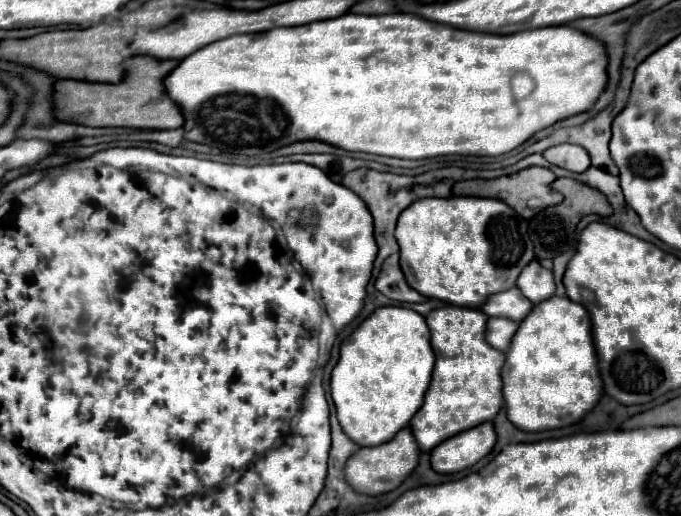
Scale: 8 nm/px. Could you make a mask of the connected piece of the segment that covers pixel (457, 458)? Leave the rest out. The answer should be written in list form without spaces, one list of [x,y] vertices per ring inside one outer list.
[[[481,423],[471,431],[463,431],[463,435],[455,435],[435,451],[431,451],[431,467],[437,473],[457,473],[473,467],[481,457],[485,457],[495,445],[493,423]]]

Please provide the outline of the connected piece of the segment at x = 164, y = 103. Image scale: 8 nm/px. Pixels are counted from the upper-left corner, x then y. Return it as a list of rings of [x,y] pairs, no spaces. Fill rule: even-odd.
[[[137,55],[127,61],[127,77],[121,83],[89,83],[63,79],[55,83],[55,117],[87,127],[135,127],[135,129],[179,129],[183,127],[181,107],[163,89],[165,73],[179,61]]]

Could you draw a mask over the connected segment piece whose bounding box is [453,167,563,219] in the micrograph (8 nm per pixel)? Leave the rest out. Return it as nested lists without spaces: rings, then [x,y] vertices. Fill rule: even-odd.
[[[529,167],[529,169],[523,169],[523,171],[515,173],[515,175],[507,175],[507,177],[499,177],[499,179],[457,181],[453,185],[453,195],[477,195],[477,197],[501,199],[513,211],[517,211],[523,219],[531,219],[533,215],[537,215],[545,207],[551,207],[551,205],[557,205],[557,203],[563,201],[563,195],[551,187],[553,181],[555,181],[555,175],[553,175],[551,169],[545,169],[545,167]]]

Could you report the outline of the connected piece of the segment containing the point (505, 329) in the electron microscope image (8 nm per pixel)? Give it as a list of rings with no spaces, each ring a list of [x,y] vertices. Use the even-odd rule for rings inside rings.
[[[491,317],[487,321],[487,341],[499,349],[499,351],[507,351],[511,337],[517,331],[517,323],[511,323],[511,319],[499,319],[499,317]]]

